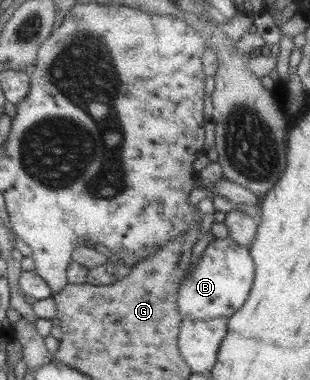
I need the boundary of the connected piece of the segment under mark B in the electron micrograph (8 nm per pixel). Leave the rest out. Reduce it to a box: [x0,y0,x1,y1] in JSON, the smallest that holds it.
[176,237,254,320]

